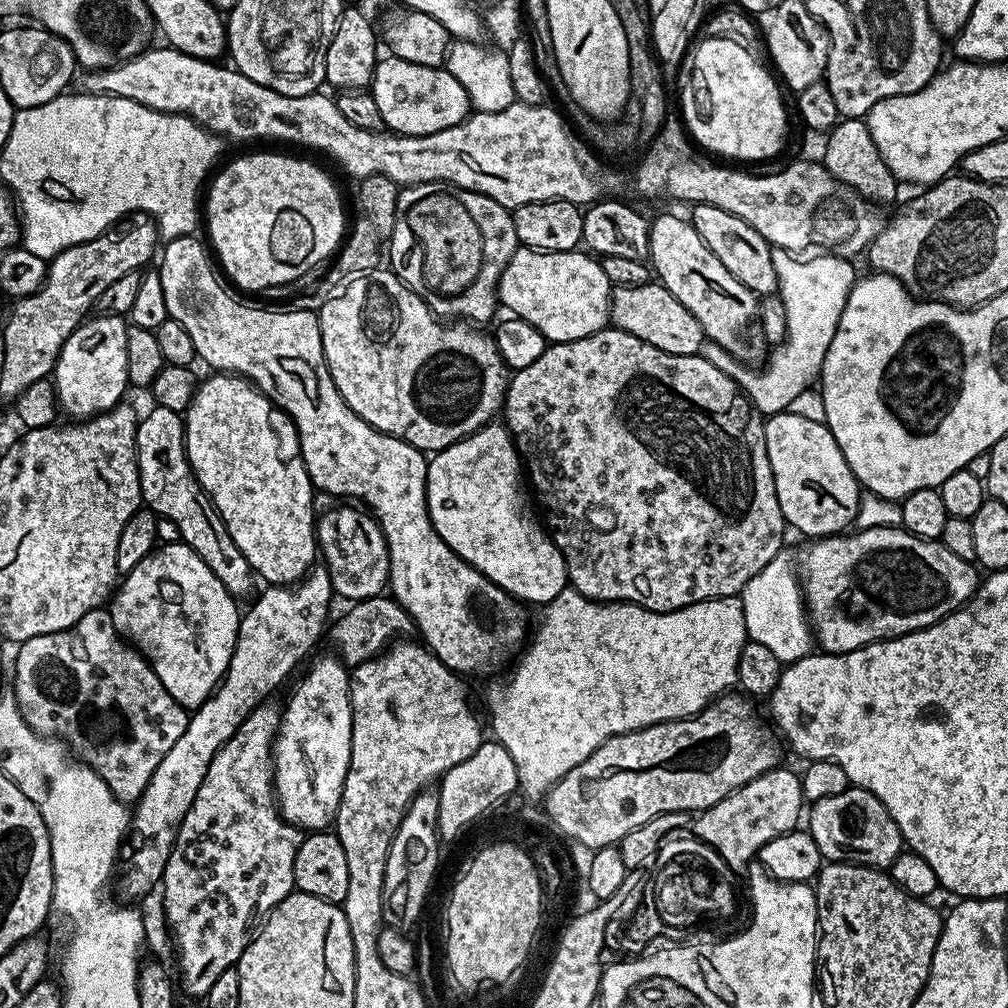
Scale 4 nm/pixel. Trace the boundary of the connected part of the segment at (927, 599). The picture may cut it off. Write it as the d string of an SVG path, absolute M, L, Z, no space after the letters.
M900 526L895 528L861 528L851 534L816 538L805 544L808 545L801 550L800 560L798 556L798 579L815 639L818 641L819 647L825 652L853 652L866 647L867 644L873 644L876 640L890 640L893 636L905 636L907 632L917 632L919 628L928 628L934 622L948 616L954 609L961 608L975 594L976 586L982 579L981 573L973 561L958 558L958 554L950 554L950 550L946 550L946 546L941 544L939 540L923 540L904 531L903 527Z

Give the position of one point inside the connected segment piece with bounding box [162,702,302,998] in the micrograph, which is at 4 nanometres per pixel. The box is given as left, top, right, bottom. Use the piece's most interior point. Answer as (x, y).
(233, 840)

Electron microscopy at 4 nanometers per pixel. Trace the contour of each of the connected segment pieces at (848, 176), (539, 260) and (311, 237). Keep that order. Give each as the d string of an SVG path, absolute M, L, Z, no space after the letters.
M841 119L836 127L827 133L826 139L828 145L824 148L822 163L824 169L834 174L834 178L838 178L838 182L850 186L855 192L880 206L885 206L884 204L895 198L898 187L896 176L890 166L886 166L882 154L878 154L878 146L874 146L874 138L863 119Z
M517 247L516 253L508 259L496 283L496 294L501 305L509 308L517 320L530 322L544 335L545 341L561 344L578 338L586 338L601 332L609 323L608 303L612 300L614 285L608 281L600 260L584 250L570 252L537 252L535 248Z
M252 152L230 161L218 172L215 173L216 181L215 176L211 181L212 189L211 184L207 189L207 239L218 264L220 259L222 272L224 267L223 275L228 275L238 287L248 292L264 292L267 288L292 284L319 260L327 261L339 249L346 235L344 204L335 182L318 165L296 156L283 156L280 152Z

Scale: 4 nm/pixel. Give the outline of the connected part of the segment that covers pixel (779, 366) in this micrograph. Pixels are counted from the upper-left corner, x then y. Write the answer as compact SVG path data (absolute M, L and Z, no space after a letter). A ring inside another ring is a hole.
M783 250L775 253L778 292L784 301L788 335L783 344L777 344L771 349L763 367L757 370L742 364L729 352L711 342L704 343L698 353L706 358L706 362L710 362L710 366L718 366L722 374L729 376L744 391L753 408L765 417L770 417L775 412L789 411L795 405L792 403L811 384L813 387L817 383L826 350L830 350L830 342L834 342L834 330L838 330L838 318L842 318L846 298L858 279L858 271L856 272L852 265L855 263L851 259L831 254L813 256L816 257L809 264L803 264L793 253Z

